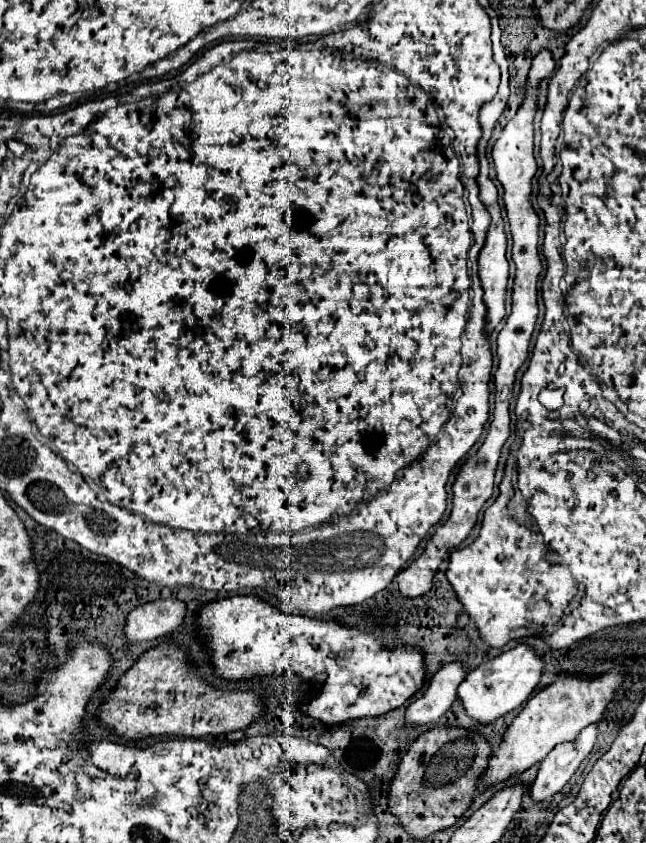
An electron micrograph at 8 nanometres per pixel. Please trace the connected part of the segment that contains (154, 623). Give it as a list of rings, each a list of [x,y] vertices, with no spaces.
[[[157,599],[135,607],[125,625],[125,635],[129,643],[151,641],[161,635],[171,633],[185,619],[187,603],[179,599]]]

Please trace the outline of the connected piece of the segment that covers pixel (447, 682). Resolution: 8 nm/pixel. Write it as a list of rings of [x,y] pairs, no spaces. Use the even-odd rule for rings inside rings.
[[[457,661],[445,663],[429,681],[427,691],[415,699],[405,713],[407,727],[437,723],[441,715],[457,701],[457,687],[469,669]]]

